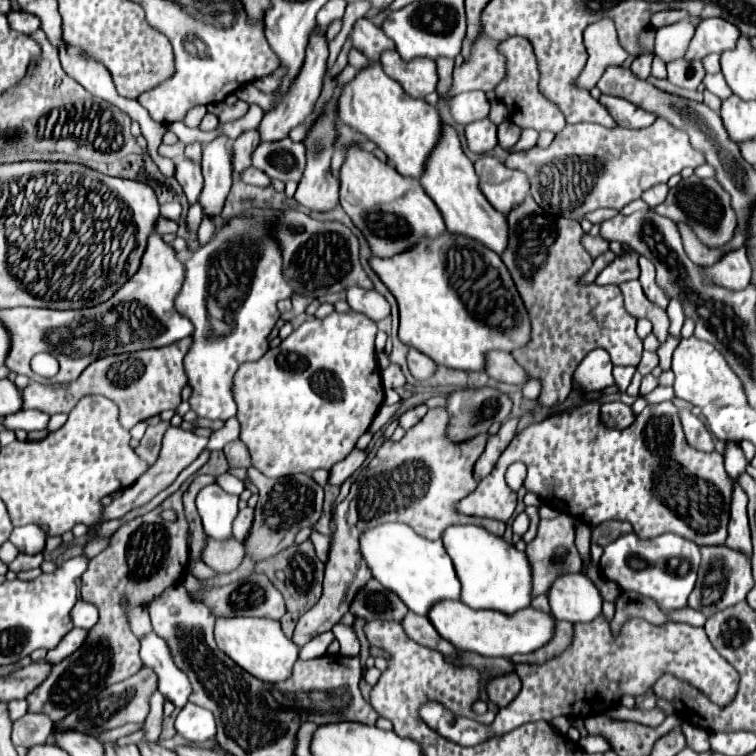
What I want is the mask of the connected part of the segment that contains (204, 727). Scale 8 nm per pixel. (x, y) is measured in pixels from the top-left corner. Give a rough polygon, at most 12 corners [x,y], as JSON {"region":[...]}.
{"region":[[188,702],[176,730],[190,744],[214,738],[210,710]]}

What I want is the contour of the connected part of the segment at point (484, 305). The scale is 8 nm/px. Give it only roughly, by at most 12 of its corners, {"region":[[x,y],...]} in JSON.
{"region":[[444,232],[370,268],[398,338],[484,370],[530,340],[496,252]]}

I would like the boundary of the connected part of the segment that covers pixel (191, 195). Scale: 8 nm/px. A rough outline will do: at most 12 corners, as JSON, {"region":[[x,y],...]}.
{"region":[[188,158],[176,162],[190,206],[198,200],[204,180],[198,164]]}

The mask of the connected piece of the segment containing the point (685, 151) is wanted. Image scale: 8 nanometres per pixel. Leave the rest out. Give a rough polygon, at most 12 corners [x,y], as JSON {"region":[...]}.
{"region":[[666,118],[568,124],[506,158],[556,216],[622,210],[706,162]]}

